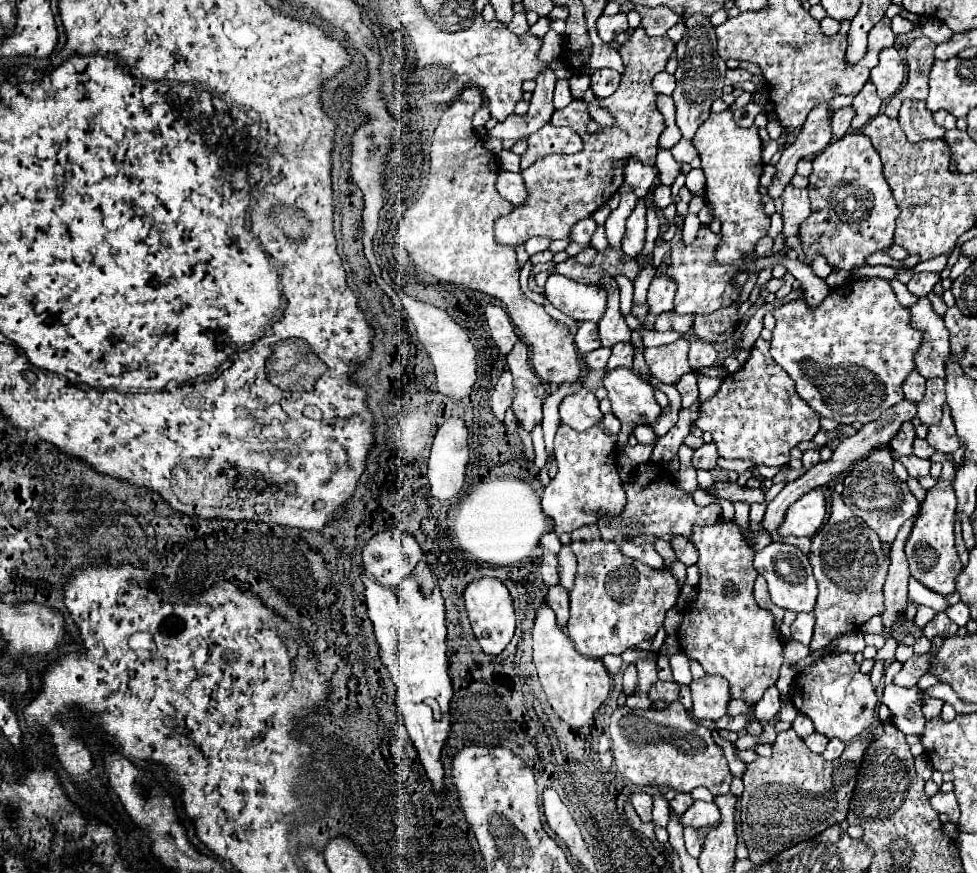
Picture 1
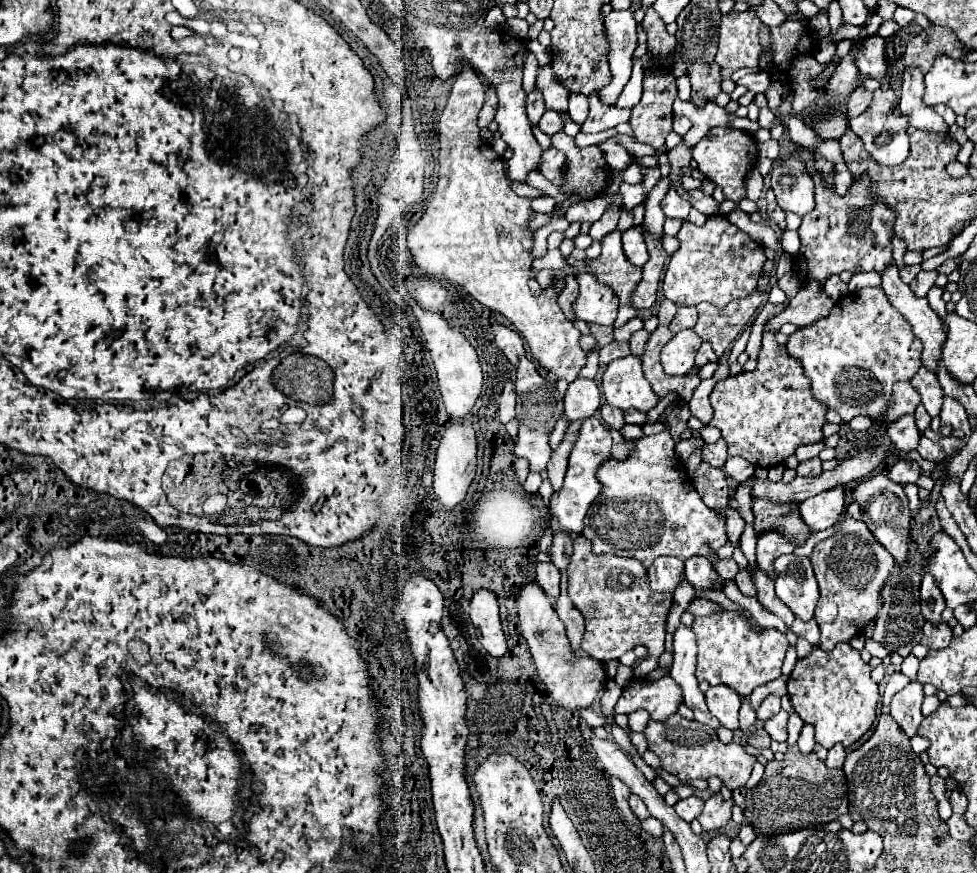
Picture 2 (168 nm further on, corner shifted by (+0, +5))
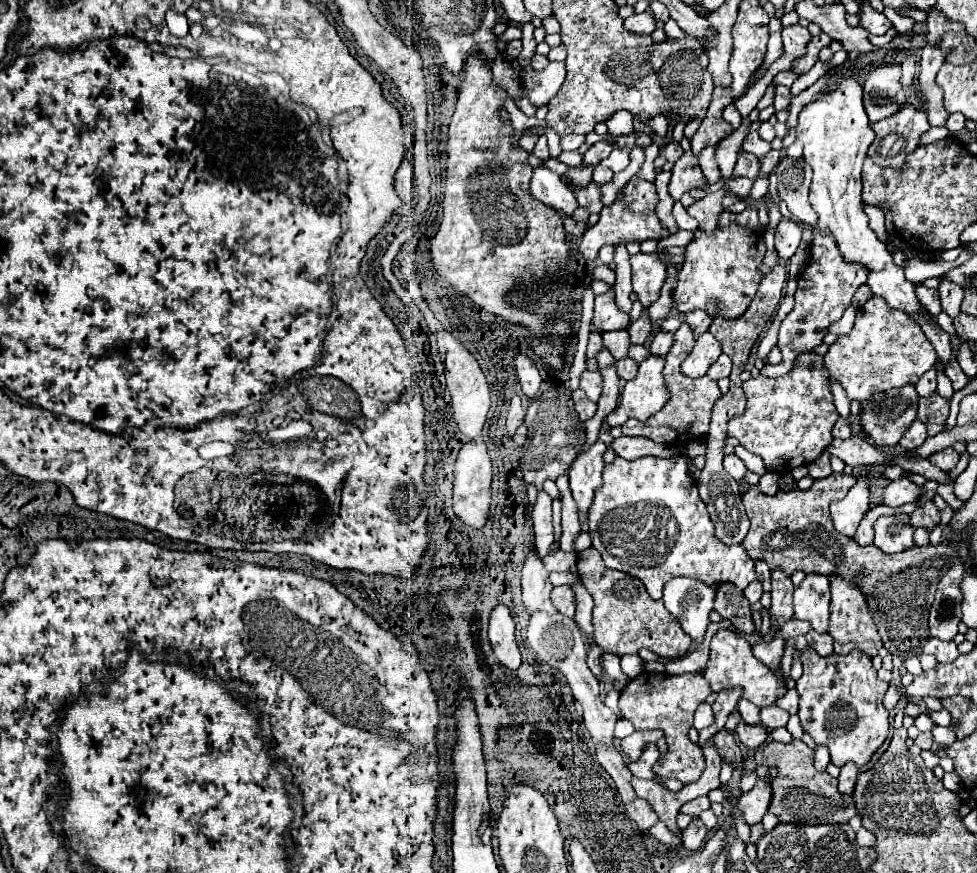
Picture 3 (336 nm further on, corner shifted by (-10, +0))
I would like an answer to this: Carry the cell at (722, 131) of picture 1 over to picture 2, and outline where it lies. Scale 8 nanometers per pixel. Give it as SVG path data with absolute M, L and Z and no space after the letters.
M716 126L692 148L692 156L698 162L698 170L722 188L726 200L740 204L740 200L746 198L746 176L758 162L758 144L754 136L746 130Z

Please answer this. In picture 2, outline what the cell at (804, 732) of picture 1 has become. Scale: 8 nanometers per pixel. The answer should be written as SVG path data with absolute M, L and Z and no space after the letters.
M804 724L802 726L802 732L800 732L800 738L798 738L798 748L806 754L806 752L812 752L814 750L814 726L810 724Z

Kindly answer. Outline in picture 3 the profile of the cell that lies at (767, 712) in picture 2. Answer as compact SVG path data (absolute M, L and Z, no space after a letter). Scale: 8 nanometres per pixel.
M772 705L772 707L764 707L760 711L760 725L764 725L768 731L774 731L778 727L786 727L788 723L788 711L780 709L778 705Z

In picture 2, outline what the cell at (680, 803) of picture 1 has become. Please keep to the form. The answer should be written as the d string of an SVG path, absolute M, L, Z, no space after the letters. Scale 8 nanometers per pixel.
M690 796L690 798L684 798L680 800L674 810L678 812L680 818L684 818L686 822L692 822L700 812L702 812L702 800L698 796Z

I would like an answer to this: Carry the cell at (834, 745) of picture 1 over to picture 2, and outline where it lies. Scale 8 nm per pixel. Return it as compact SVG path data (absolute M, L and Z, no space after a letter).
M836 744L828 750L828 756L826 756L826 766L828 768L842 768L844 764L844 756L846 756L846 748L842 744Z

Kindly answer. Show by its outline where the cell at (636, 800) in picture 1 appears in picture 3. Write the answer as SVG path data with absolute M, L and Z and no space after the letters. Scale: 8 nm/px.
M638 797L626 803L626 813L628 813L628 817L630 817L640 829L650 829L652 825L658 823L656 813L654 813L652 807L648 805L648 801L638 799Z

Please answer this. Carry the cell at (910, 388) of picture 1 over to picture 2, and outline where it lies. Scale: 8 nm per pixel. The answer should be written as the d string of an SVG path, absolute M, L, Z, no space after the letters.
M906 380L906 382L896 382L894 384L894 400L888 406L886 414L882 414L884 422L894 422L904 414L912 414L916 410L916 406L920 404L920 394L918 390Z

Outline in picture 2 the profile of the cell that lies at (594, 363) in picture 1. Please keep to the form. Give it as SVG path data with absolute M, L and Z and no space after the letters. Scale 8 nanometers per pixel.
M610 342L606 346L602 346L600 350L600 364L608 364L616 358L624 358L630 354L630 348L628 348L628 342Z

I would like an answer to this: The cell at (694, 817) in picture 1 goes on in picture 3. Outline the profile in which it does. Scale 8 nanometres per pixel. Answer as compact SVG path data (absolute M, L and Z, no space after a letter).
M758 765L754 769L754 773L758 773L756 785L752 787L752 791L744 793L738 799L738 809L742 809L748 825L760 823L770 807L770 801L772 801L772 777L770 777L768 767Z

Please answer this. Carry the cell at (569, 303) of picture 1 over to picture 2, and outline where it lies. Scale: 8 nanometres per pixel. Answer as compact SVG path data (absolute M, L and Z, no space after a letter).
M578 274L578 298L572 304L572 312L588 324L610 326L616 320L618 296L606 284L600 284L592 274Z

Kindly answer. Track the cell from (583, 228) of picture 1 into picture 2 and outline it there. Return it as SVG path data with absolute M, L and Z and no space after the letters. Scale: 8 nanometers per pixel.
M598 196L590 202L580 202L578 206L570 206L570 210L566 212L566 220L572 222L580 222L580 224L594 224L602 212L606 210L608 204L622 204L618 196Z

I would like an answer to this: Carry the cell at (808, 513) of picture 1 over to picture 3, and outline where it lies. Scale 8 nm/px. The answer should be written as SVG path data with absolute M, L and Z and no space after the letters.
M858 479L856 485L848 491L844 501L836 501L830 507L830 515L836 531L854 537L862 517L870 509L870 489L866 479Z

